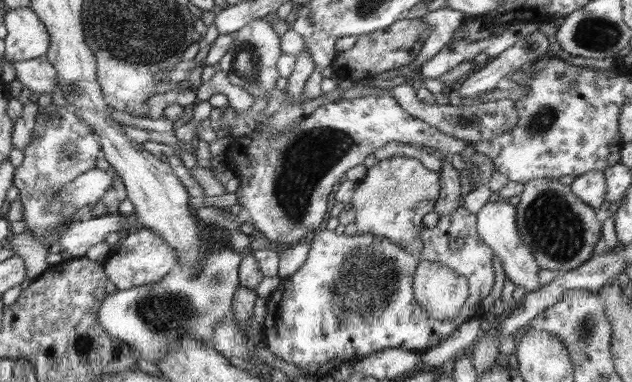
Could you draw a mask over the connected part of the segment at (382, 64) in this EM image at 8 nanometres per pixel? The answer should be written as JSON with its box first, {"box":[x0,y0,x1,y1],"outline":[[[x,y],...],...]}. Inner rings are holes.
{"box":[328,18,430,84],"outline":[[[422,18],[401,19],[389,28],[359,35],[352,48],[336,54],[328,74],[338,81],[350,80],[356,84],[374,77],[396,73],[397,68],[414,63],[428,35],[430,35],[430,27]]]}

